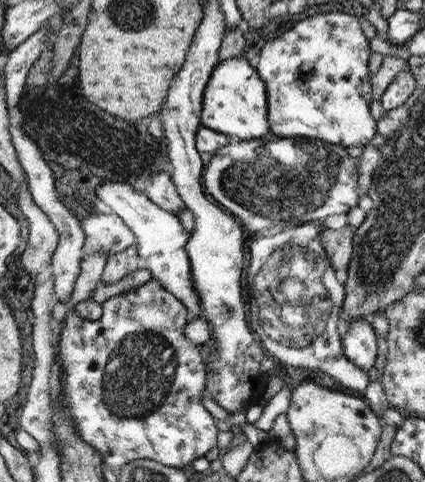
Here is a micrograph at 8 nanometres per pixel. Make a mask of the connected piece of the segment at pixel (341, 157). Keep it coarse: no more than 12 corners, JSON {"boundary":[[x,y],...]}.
{"boundary":[[343,145],[216,150],[205,190],[250,231],[358,212]]}

